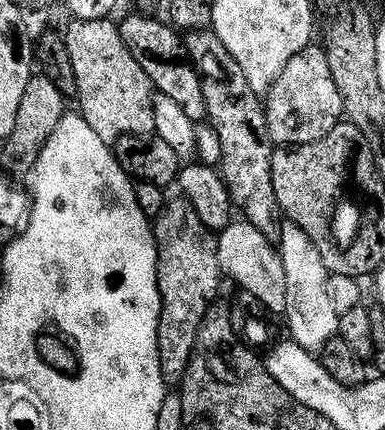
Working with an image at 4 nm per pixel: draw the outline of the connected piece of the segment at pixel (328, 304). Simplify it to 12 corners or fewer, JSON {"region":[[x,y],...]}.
{"region":[[300,227],[276,243],[288,338],[321,352],[338,334],[331,273]]}

